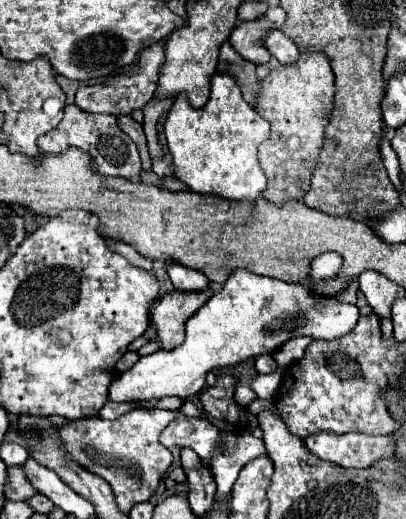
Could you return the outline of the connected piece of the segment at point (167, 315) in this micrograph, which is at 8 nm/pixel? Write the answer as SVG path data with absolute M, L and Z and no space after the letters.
M173 291L165 297L161 297L153 311L151 311L151 323L157 329L155 343L163 351L175 349L185 339L185 323L191 315L197 313L197 309L213 295L213 291L201 291L201 293L181 293Z

